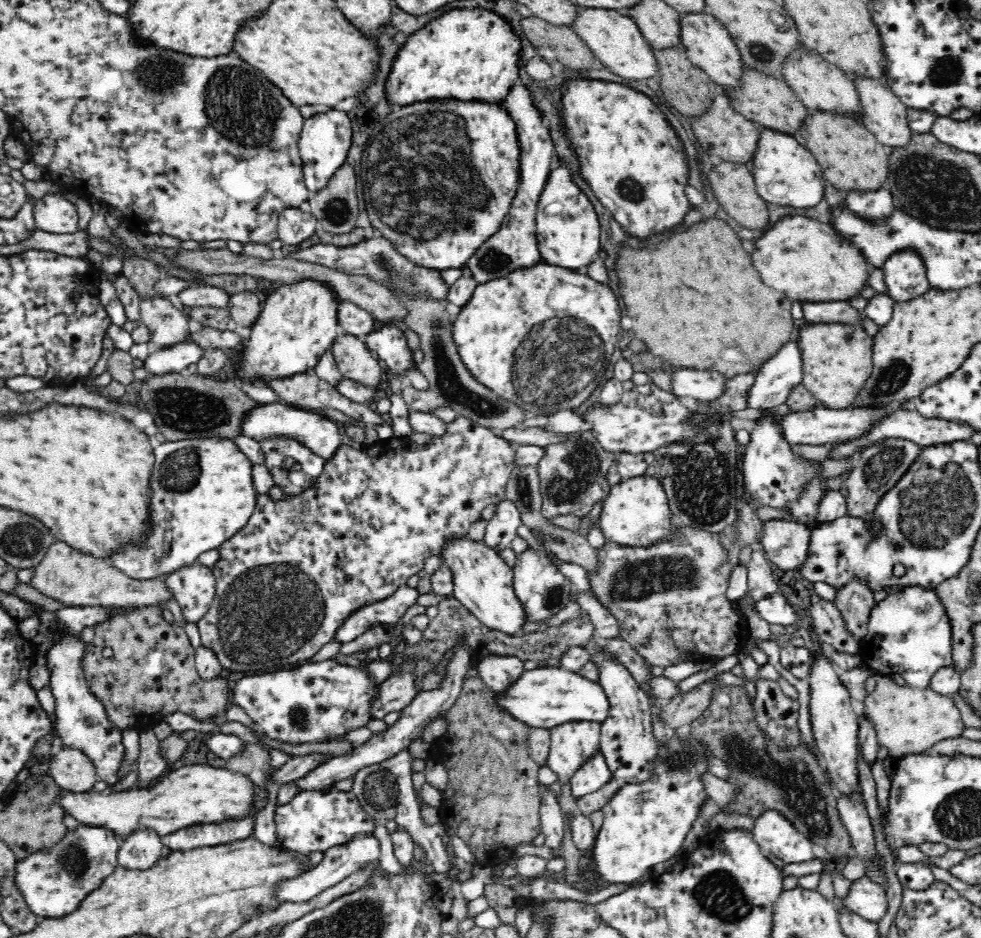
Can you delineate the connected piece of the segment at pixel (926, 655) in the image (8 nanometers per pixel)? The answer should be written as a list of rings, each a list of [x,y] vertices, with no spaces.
[[[904,587],[889,591],[888,596],[881,600],[871,612],[867,632],[861,638],[859,658],[868,669],[877,676],[889,677],[899,674],[906,685],[918,689],[929,688],[934,673],[940,668],[953,664],[952,631],[944,607],[940,606],[935,591],[920,587]]]

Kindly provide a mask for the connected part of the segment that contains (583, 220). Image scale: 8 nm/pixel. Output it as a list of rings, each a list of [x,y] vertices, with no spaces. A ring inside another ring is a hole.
[[[555,164],[535,214],[538,250],[546,264],[576,270],[592,262],[592,256],[598,252],[598,218],[593,205],[572,182],[564,165]]]

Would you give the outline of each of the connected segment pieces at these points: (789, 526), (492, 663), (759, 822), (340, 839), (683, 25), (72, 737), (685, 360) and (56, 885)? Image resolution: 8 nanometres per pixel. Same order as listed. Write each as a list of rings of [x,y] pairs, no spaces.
[[[785,519],[762,521],[756,548],[782,570],[796,569],[808,552],[809,526]]]
[[[484,652],[474,664],[477,677],[492,691],[498,693],[506,689],[520,677],[520,673],[528,664],[517,656],[504,656],[499,653]]]
[[[766,812],[755,820],[754,840],[765,853],[772,853],[786,864],[814,860],[814,843],[778,812]]]
[[[332,787],[324,791],[301,792],[294,796],[288,804],[277,809],[275,822],[278,845],[304,858],[309,858],[312,852],[322,852],[326,855],[328,851],[334,850],[336,847],[350,846],[352,842],[363,836],[374,837],[375,820],[363,810],[360,801],[351,791],[337,791]]]
[[[708,9],[700,12],[686,12],[680,16],[679,43],[684,47],[687,57],[693,65],[704,69],[718,86],[722,84],[736,84],[742,66],[736,45],[730,37],[728,29],[717,16]]]
[[[66,637],[46,656],[51,670],[50,686],[56,698],[54,731],[66,748],[80,750],[88,756],[100,780],[106,785],[114,785],[118,781],[118,773],[128,753],[124,747],[122,728],[118,728],[112,717],[108,717],[107,706],[90,692],[85,684],[85,677],[80,672],[77,661],[85,648],[86,644],[80,641],[79,637]]]
[[[700,219],[684,232],[670,234],[660,246],[652,244],[634,248],[624,244],[618,248],[616,272],[620,280],[620,296],[626,302],[628,316],[634,320],[633,335],[644,340],[650,352],[666,356],[674,369],[706,370],[712,366],[731,379],[750,368],[759,368],[782,348],[794,330],[790,316],[793,301],[788,300],[784,292],[766,286],[760,276],[756,276],[752,260],[748,260],[738,236],[722,219]]]
[[[80,825],[75,831],[67,832],[67,835],[47,853],[30,855],[25,861],[19,861],[17,880],[20,890],[24,893],[30,908],[42,916],[50,916],[52,919],[62,918],[78,911],[79,906],[87,896],[106,880],[119,866],[118,853],[121,847],[114,834],[104,828],[92,828]]]

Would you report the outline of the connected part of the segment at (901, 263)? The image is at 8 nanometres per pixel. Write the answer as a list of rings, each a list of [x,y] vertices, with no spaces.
[[[910,251],[892,256],[881,272],[885,292],[894,303],[910,303],[930,290],[924,264]]]

